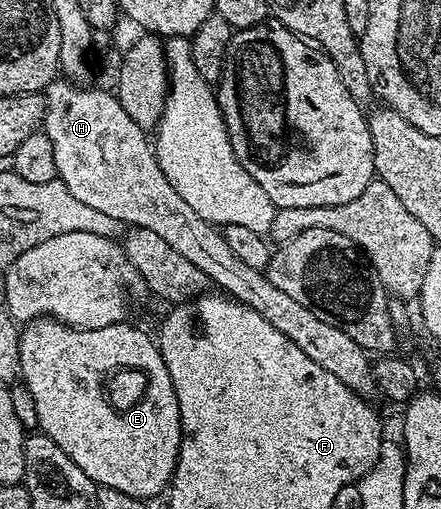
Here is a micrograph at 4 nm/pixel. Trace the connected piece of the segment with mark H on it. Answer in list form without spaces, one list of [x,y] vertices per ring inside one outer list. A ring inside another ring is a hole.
[[[58,78],[45,89],[45,118],[43,131],[55,146],[55,170],[57,179],[62,180],[79,198],[79,202],[115,218],[118,225],[152,230],[164,238],[170,246],[187,262],[199,266],[203,274],[214,285],[218,284],[222,293],[228,294],[240,304],[263,314],[279,334],[291,338],[311,362],[315,362],[323,372],[335,374],[343,386],[355,394],[369,398],[378,391],[373,377],[370,353],[355,342],[355,338],[343,334],[343,330],[322,322],[316,314],[311,314],[307,306],[299,306],[295,298],[283,294],[279,286],[271,286],[264,271],[247,266],[227,246],[222,229],[216,223],[204,220],[200,211],[188,199],[175,191],[175,186],[167,182],[167,174],[157,161],[154,145],[147,137],[146,129],[131,120],[126,110],[112,91],[100,92],[97,88],[78,86],[65,78]]]

